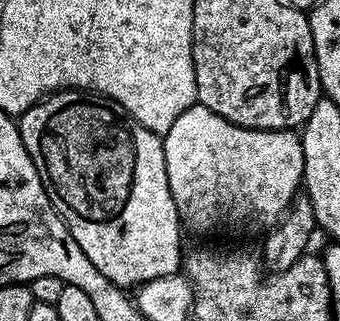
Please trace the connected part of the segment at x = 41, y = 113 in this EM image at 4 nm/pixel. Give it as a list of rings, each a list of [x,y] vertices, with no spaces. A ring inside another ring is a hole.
[[[84,90],[54,92],[52,96],[45,97],[37,104],[32,104],[19,118],[19,127],[23,146],[27,146],[27,154],[31,154],[31,162],[35,162],[35,170],[39,170],[39,178],[47,190],[47,198],[51,202],[51,206],[61,215],[71,238],[75,238],[75,242],[79,242],[79,250],[83,250],[83,254],[87,254],[87,258],[91,258],[91,266],[95,266],[95,270],[99,270],[99,274],[103,274],[103,278],[107,278],[122,290],[133,290],[155,278],[178,275],[183,264],[183,251],[181,252],[183,225],[177,213],[175,198],[171,198],[171,190],[167,182],[167,166],[165,165],[165,145],[158,133],[144,128],[134,116],[125,111],[123,106],[119,106],[113,100],[109,100],[105,96],[90,94]]]

